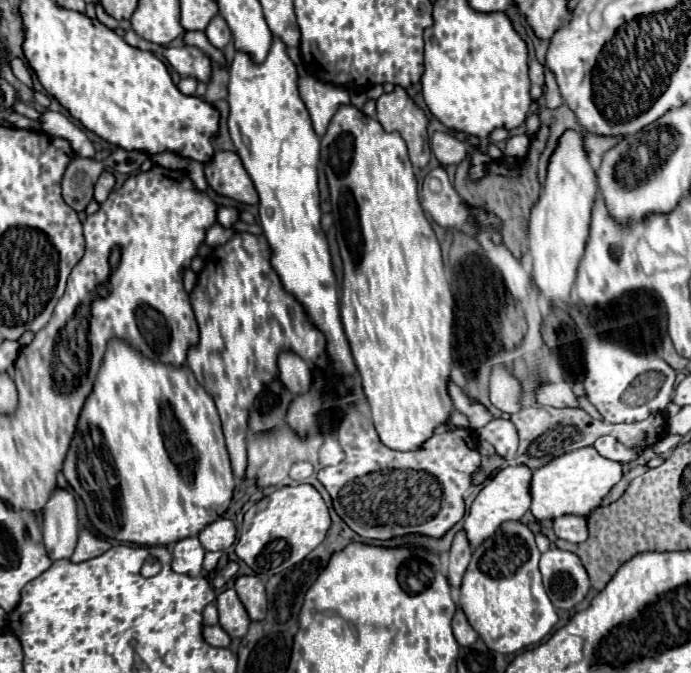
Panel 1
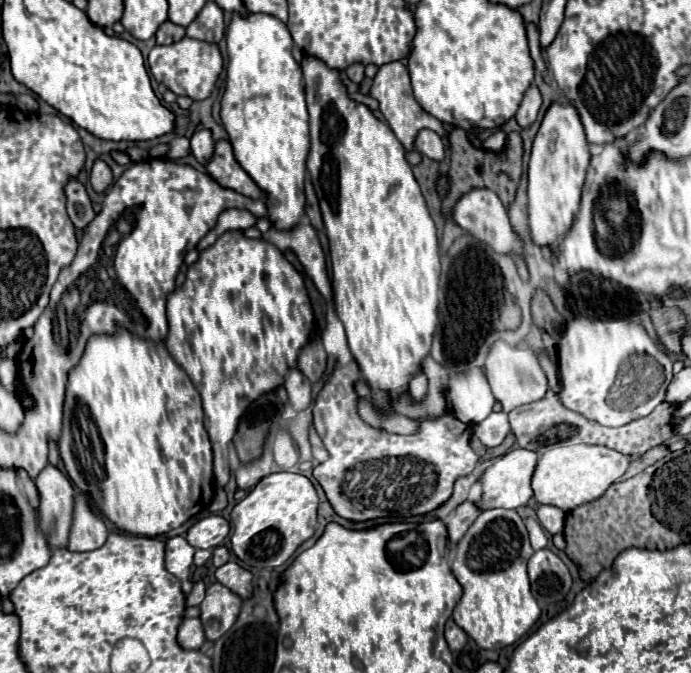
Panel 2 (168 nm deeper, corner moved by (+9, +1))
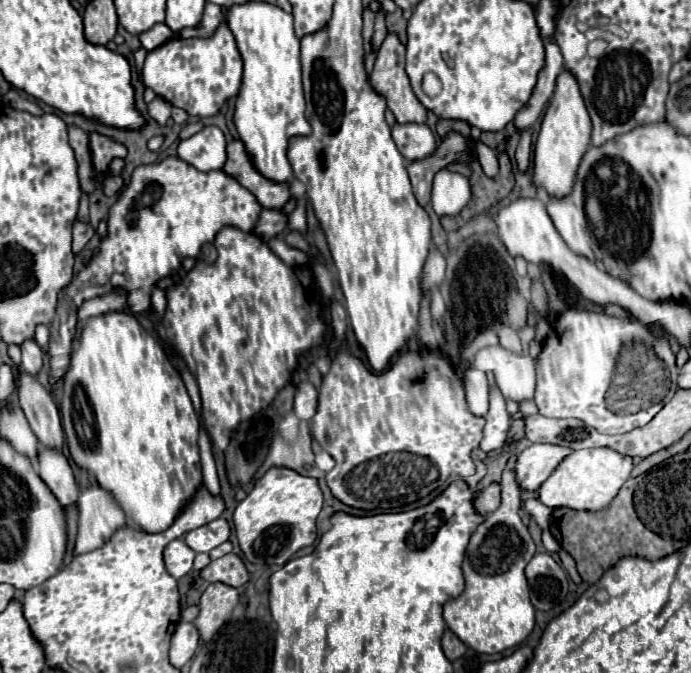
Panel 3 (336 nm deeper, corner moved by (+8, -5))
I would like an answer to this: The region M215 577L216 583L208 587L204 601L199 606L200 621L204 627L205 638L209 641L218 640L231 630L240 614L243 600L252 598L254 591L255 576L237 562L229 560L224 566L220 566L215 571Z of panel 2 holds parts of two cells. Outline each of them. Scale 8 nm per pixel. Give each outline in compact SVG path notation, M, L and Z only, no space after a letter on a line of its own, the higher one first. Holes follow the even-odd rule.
M229 560L224 566L220 566L215 571L215 577L218 583L226 586L242 600L252 598L255 576L247 569L239 566L237 562Z
M217 581L209 586L199 606L205 638L215 641L228 633L236 623L242 604L243 600L238 595Z

